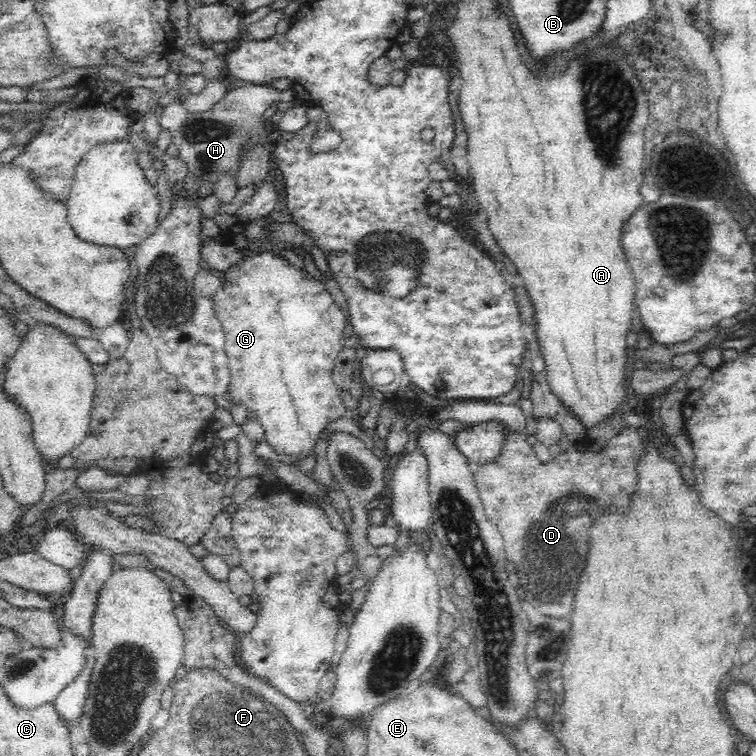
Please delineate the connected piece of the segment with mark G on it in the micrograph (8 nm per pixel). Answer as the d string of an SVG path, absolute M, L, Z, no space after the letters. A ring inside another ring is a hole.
M262 249L255 253L245 254L238 262L230 265L222 274L222 285L211 296L213 311L215 318L219 320L219 328L223 330L225 336L225 350L227 356L227 369L229 370L229 396L242 403L253 416L259 421L264 430L264 440L274 448L278 453L294 455L298 460L304 460L314 452L313 446L318 442L320 433L328 424L338 420L346 412L340 390L336 386L333 379L334 362L338 358L338 354L342 352L344 345L344 326L345 316L344 311L338 307L334 298L322 282L314 279L312 274L309 274L306 269L298 270L292 262L280 256L280 254L270 251L270 249Z

